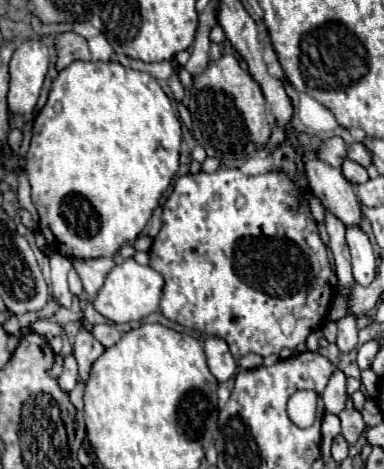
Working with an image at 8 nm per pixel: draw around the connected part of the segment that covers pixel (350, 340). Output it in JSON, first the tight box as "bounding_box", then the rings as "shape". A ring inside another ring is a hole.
{"bounding_box":[337,315,357,353],"shape":[[[347,315],[343,319],[337,321],[339,333],[337,333],[337,347],[341,353],[349,353],[351,349],[357,347],[357,325],[355,325],[355,317]]]}

